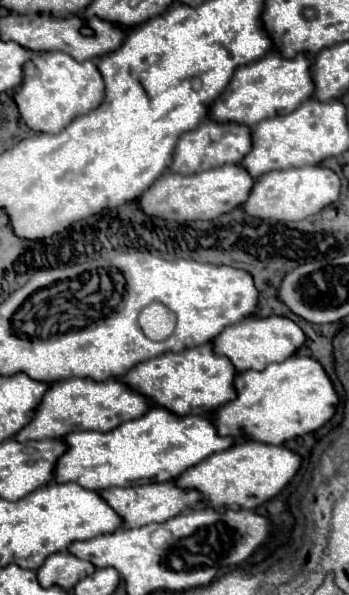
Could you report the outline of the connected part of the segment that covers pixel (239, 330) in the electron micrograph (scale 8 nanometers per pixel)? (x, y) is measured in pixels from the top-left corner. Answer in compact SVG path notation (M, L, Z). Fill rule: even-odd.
M280 316L246 318L238 324L224 328L222 334L214 338L212 348L214 354L226 356L236 368L236 372L244 372L244 370L264 370L272 362L286 360L296 352L296 348L304 344L304 340L306 340L304 332L288 318L280 318Z

